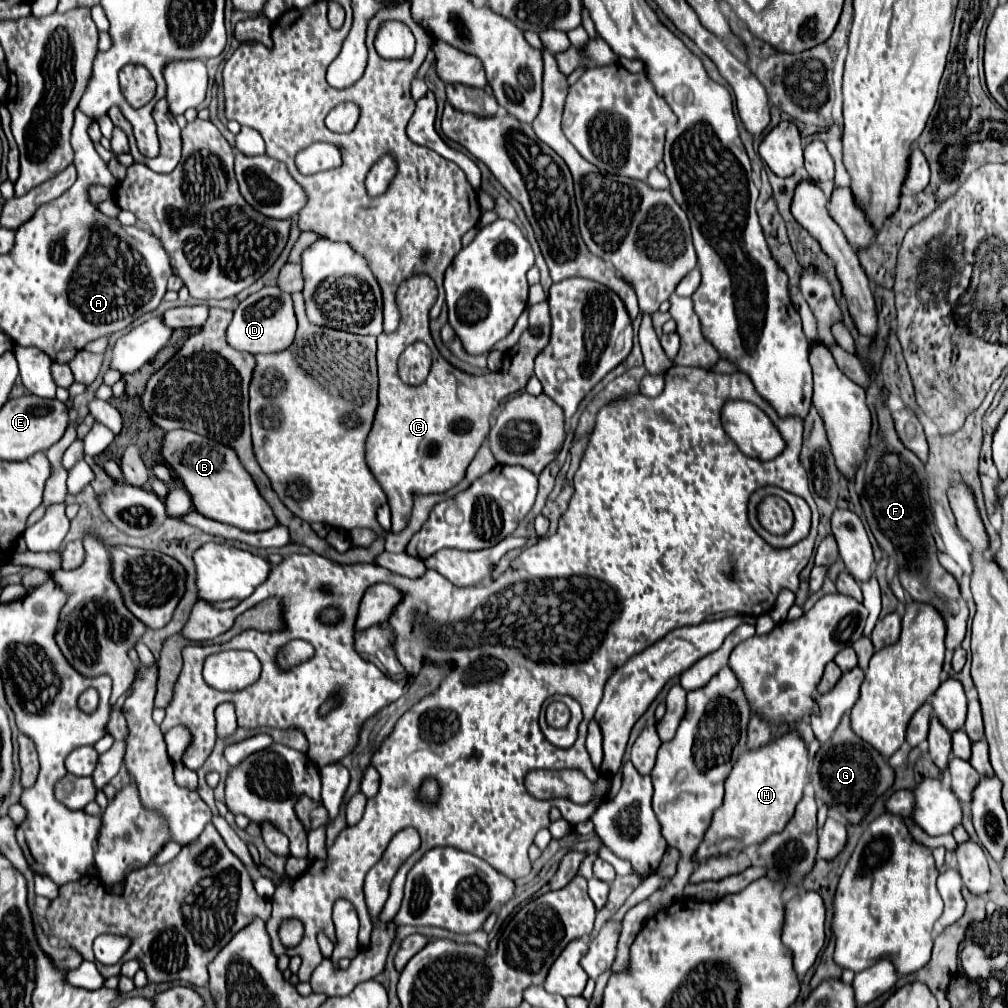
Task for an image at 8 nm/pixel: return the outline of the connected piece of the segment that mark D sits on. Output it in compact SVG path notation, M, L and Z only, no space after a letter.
M264 287L258 293L252 293L246 297L234 311L234 319L228 327L228 343L246 353L280 353L292 345L296 337L296 313L294 313L294 301L292 295L282 291L280 287Z

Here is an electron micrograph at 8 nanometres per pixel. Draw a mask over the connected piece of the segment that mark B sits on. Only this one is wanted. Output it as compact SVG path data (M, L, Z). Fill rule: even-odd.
M178 429L166 433L162 443L162 457L190 491L198 513L234 525L242 531L266 531L278 523L272 507L258 493L254 479L248 475L232 447L216 443L198 433Z

